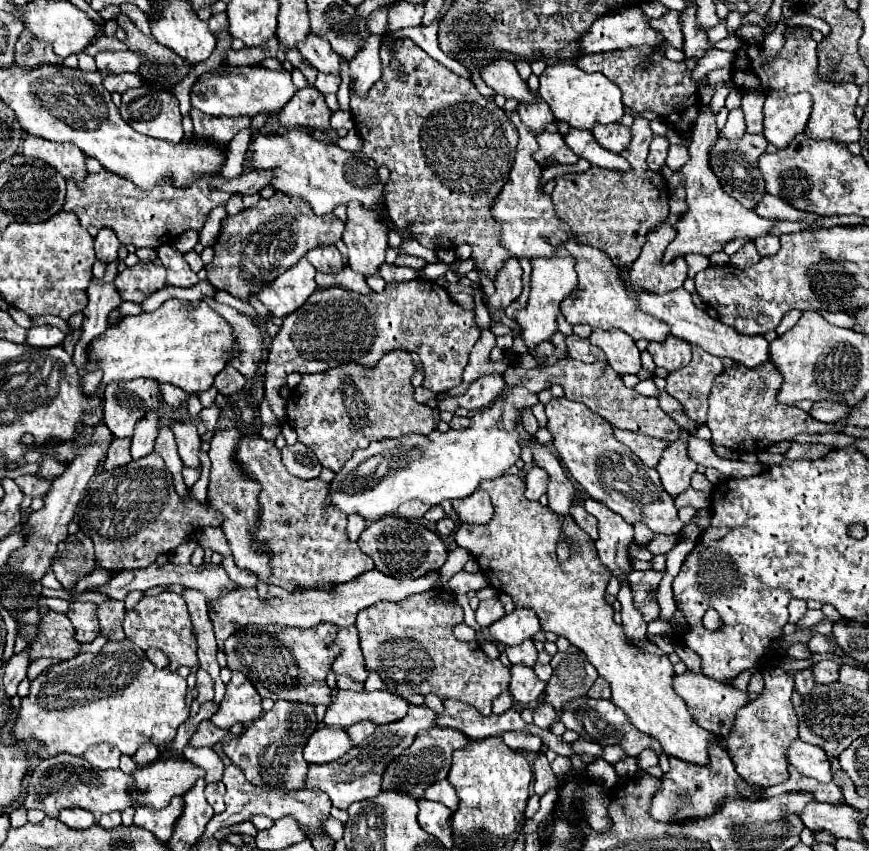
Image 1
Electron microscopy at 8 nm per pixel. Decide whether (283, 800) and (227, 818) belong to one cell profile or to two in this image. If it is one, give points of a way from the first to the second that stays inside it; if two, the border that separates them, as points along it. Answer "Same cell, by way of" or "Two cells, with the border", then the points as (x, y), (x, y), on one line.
Same cell, by way of (267, 812), (252, 806), (237, 817)

